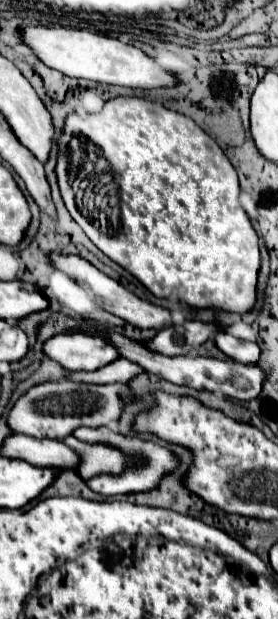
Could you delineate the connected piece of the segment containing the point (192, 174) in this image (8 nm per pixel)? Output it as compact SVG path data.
M113 97L105 101L99 113L87 113L85 117L81 117L79 113L69 113L65 117L57 145L59 145L59 153L57 153L55 173L57 173L57 183L61 189L65 207L75 219L75 223L85 231L85 235L107 257L111 257L115 263L127 269L157 297L169 297L175 293L179 299L187 301L193 307L219 307L219 309L235 311L235 313L243 313L253 307L257 273L259 273L259 245L257 245L259 239L247 213L243 211L239 203L239 179L237 179L235 167L231 165L223 149L217 145L217 141L209 137L193 119L185 117L183 113L165 109L159 103L151 103L143 97Z

